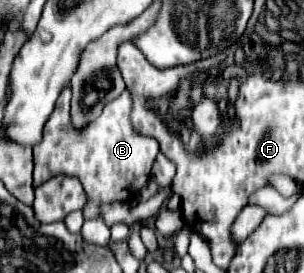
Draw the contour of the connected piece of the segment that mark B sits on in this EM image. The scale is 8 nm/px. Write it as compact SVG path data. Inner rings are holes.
M66 86L58 96L56 108L50 114L42 130L42 140L34 150L34 186L44 184L52 176L66 174L78 176L86 194L90 196L90 206L84 208L85 220L98 218L98 208L110 202L128 202L140 188L150 180L152 164L158 156L158 142L154 138L138 136L130 128L130 94L124 90L118 98L104 106L102 116L86 128L86 132L76 134L70 128L70 88Z

